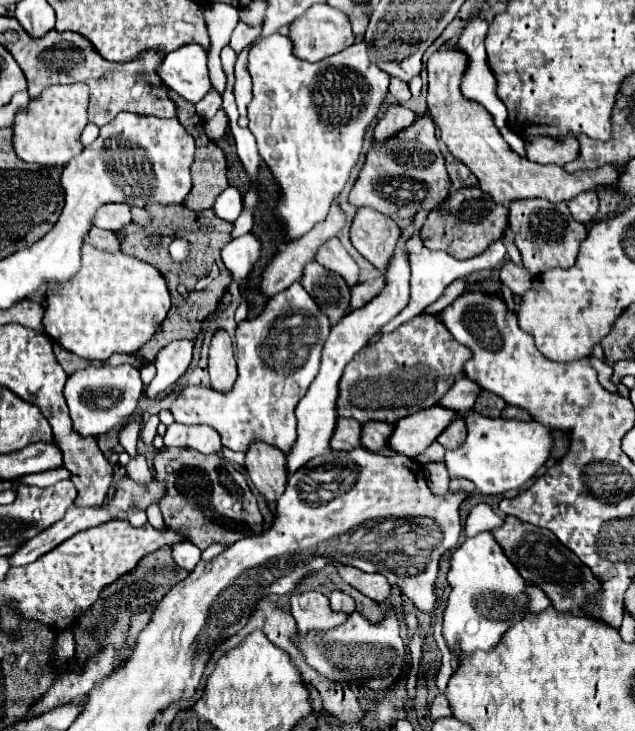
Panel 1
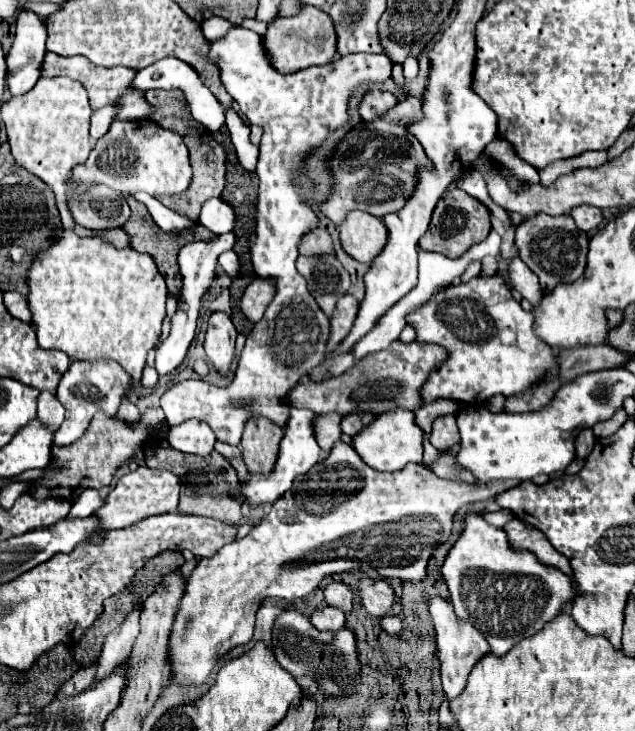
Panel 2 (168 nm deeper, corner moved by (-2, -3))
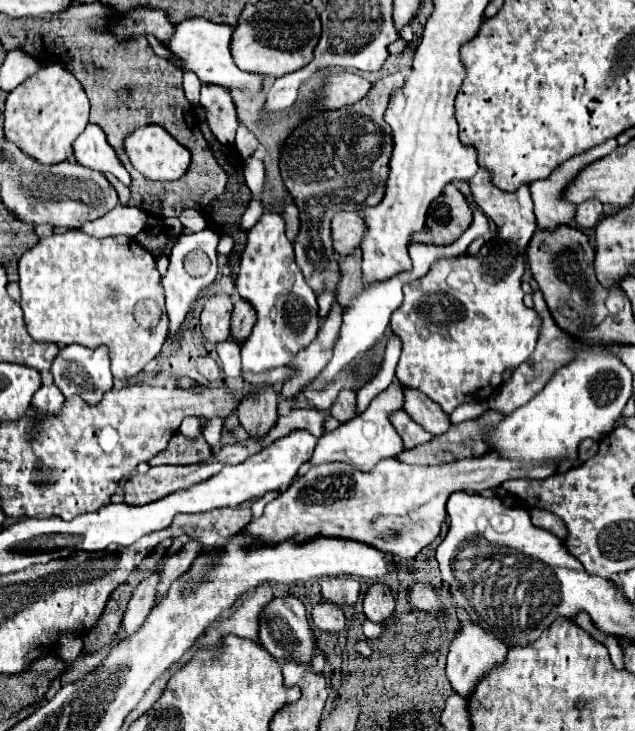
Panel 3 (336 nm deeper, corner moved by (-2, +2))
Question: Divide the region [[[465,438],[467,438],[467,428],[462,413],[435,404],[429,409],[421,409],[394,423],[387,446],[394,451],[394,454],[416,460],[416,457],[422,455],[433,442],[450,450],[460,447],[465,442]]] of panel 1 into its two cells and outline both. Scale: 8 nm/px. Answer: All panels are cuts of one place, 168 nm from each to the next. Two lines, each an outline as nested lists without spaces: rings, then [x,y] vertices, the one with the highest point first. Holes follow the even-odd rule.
[[[435,404],[429,409],[421,409],[394,423],[387,446],[394,454],[416,460],[431,443],[436,442],[444,429],[453,419],[462,415],[449,408]]]
[[[463,415],[453,419],[448,427],[437,437],[436,442],[443,445],[446,450],[457,449],[467,438],[467,428]]]

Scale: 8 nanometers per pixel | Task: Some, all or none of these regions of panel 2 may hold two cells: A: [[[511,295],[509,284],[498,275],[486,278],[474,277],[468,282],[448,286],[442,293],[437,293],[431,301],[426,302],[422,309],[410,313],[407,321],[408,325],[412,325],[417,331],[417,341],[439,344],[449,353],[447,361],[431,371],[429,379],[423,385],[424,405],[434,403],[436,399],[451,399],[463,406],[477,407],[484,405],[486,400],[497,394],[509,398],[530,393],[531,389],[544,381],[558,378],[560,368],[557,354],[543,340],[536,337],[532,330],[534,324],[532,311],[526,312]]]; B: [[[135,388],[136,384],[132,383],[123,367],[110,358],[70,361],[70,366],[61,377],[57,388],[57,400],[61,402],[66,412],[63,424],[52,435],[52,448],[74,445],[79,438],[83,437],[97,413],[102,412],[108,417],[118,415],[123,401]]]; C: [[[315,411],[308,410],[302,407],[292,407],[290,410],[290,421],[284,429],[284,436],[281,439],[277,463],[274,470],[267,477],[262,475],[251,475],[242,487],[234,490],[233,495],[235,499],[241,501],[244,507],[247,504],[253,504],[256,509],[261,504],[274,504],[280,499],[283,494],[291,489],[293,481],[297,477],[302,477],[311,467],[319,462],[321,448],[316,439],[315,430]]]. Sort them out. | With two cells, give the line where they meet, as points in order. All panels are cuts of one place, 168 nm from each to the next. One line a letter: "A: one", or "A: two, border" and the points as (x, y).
A: one
B: one
C: one

